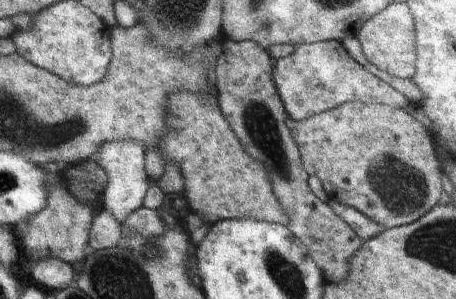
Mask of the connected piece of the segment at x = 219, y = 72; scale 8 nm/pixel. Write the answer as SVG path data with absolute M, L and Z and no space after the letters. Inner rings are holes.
M251 40L223 41L221 51L213 71L212 84L217 105L225 121L243 145L245 153L249 153L253 161L259 161L265 167L265 173L269 173L273 195L289 217L287 229L309 251L309 257L313 259L325 281L347 281L351 273L351 259L359 251L363 241L327 203L323 203L310 191L308 174L303 168L299 149L285 125L288 115L273 85L273 59L267 50Z

